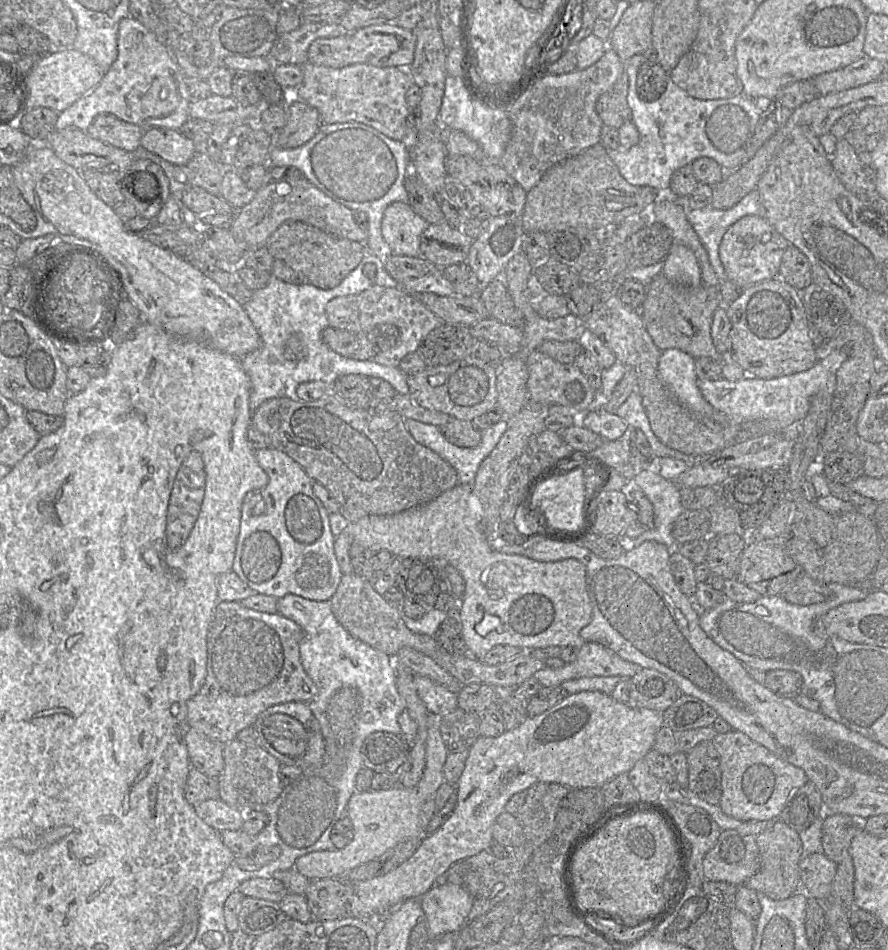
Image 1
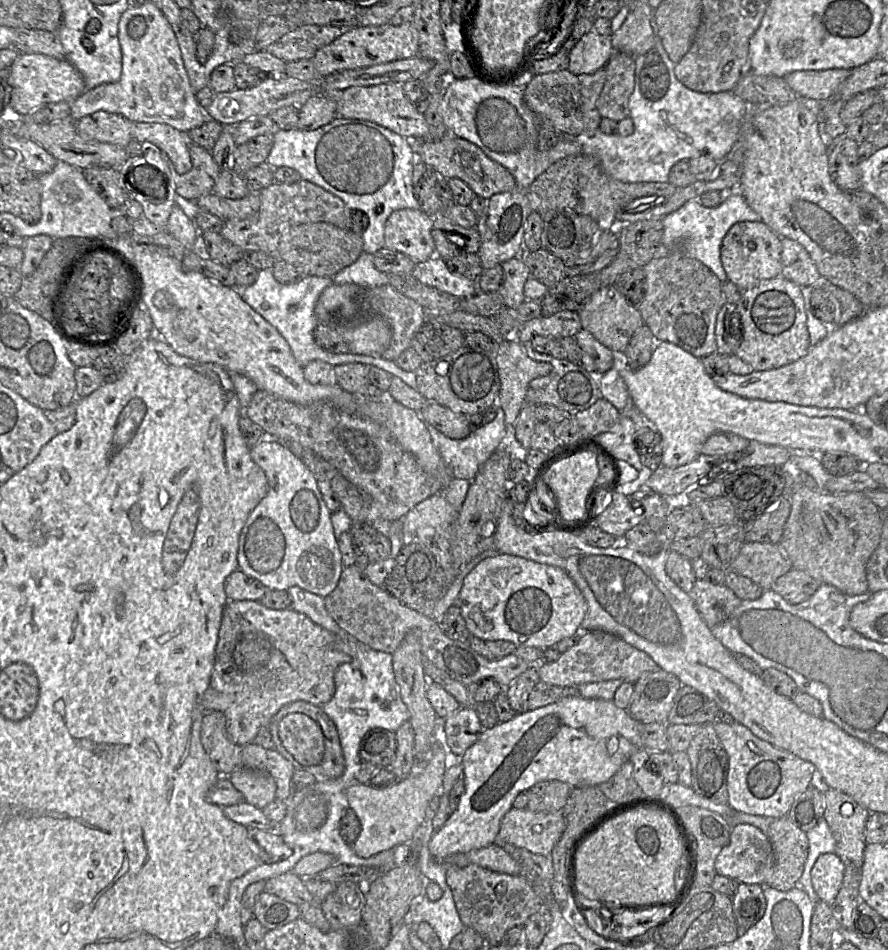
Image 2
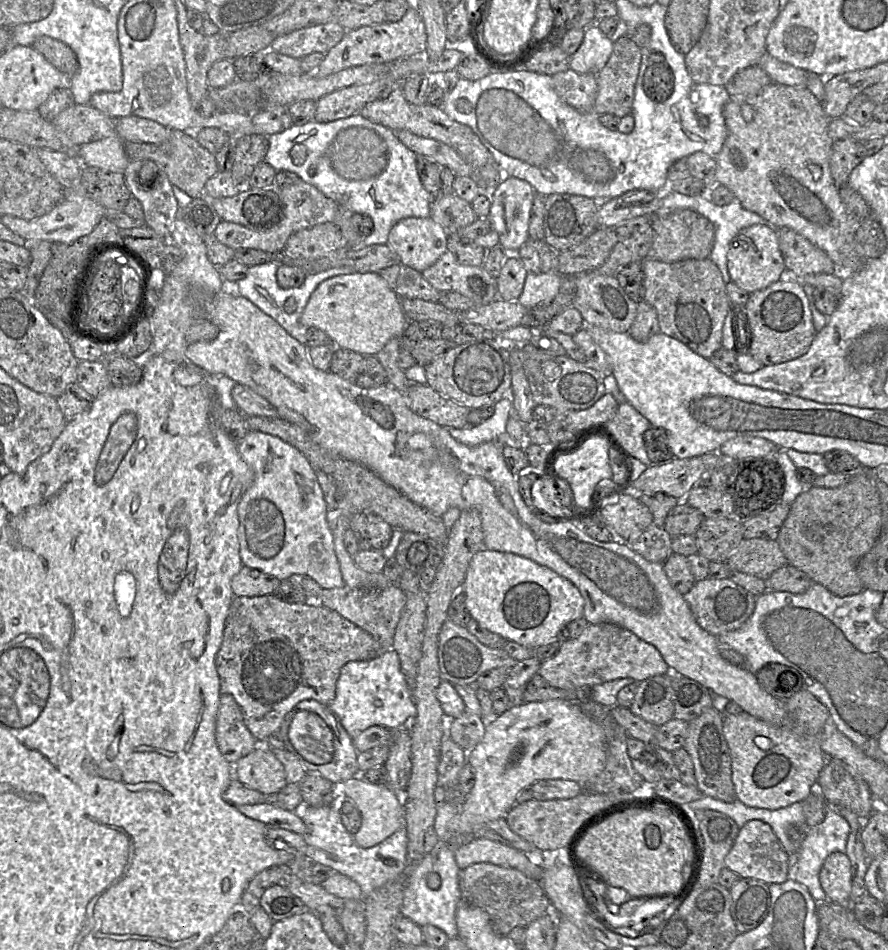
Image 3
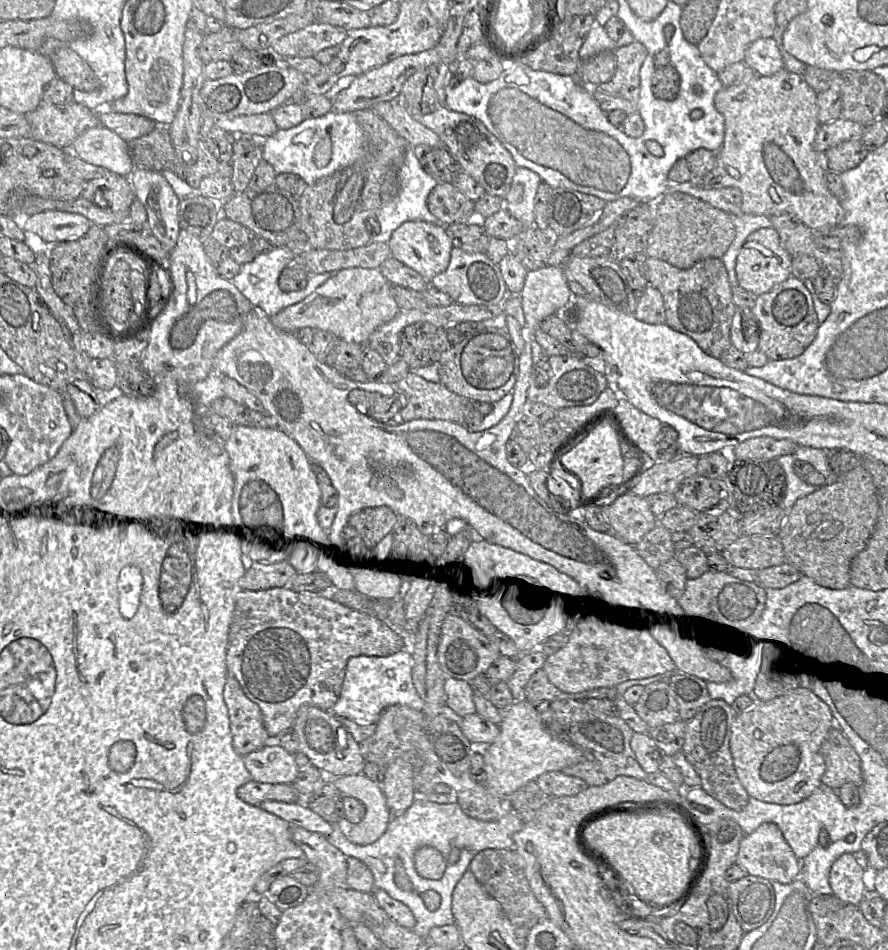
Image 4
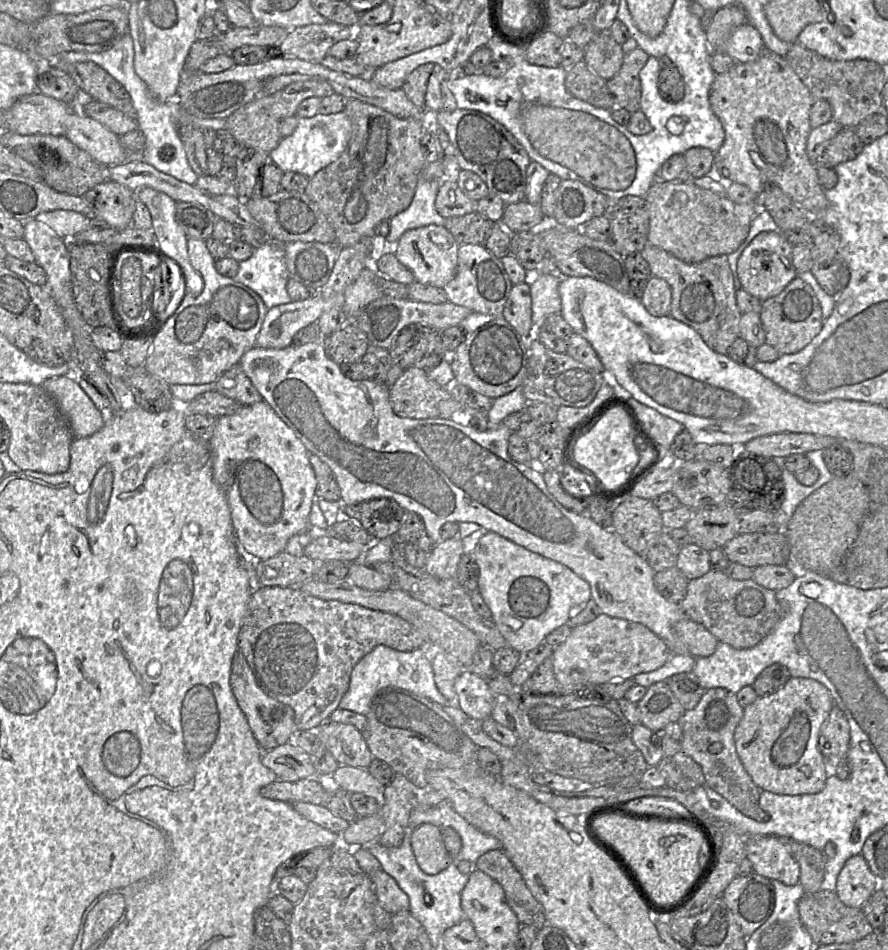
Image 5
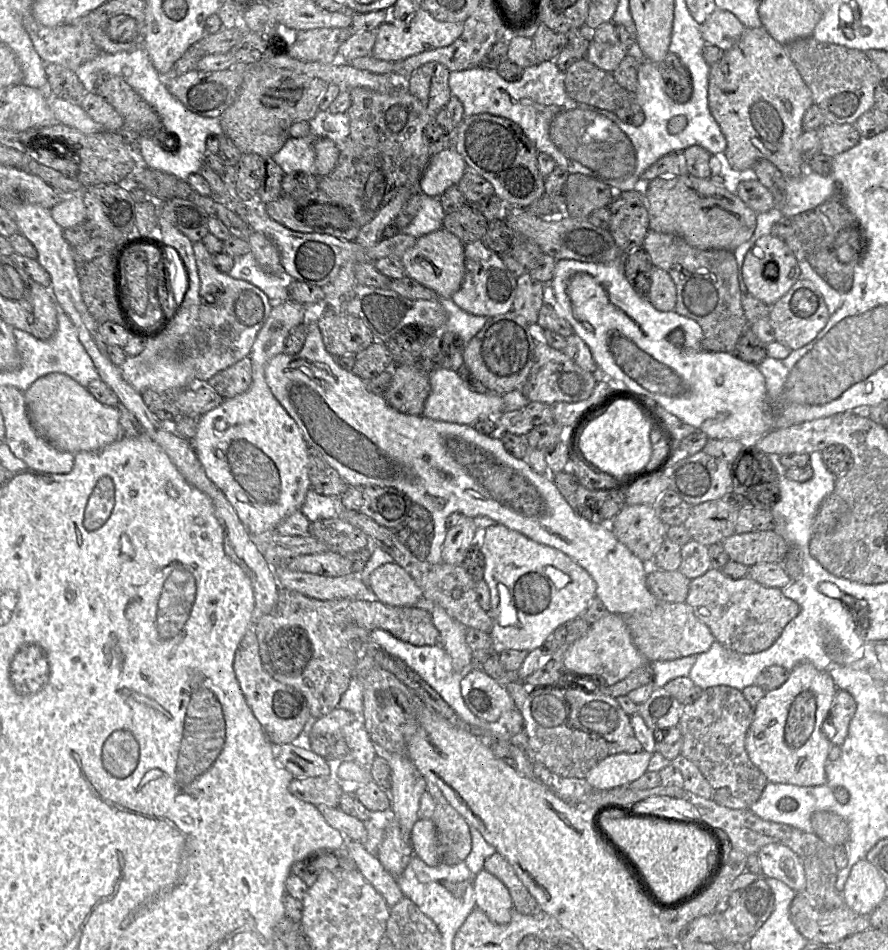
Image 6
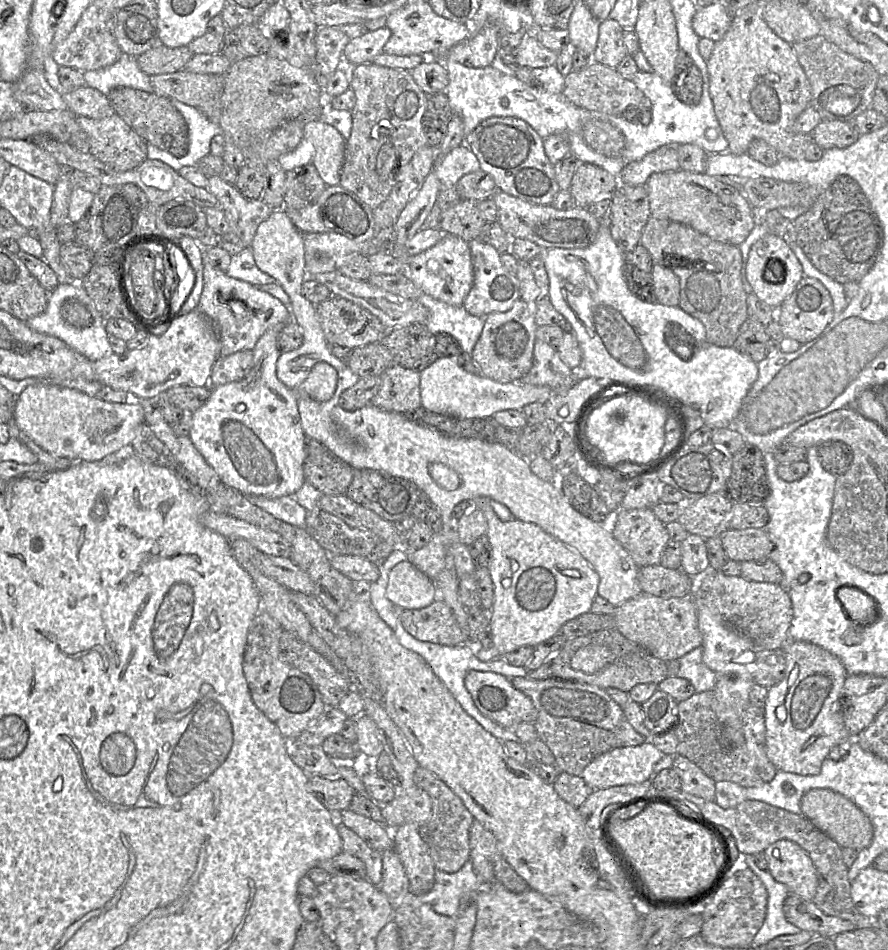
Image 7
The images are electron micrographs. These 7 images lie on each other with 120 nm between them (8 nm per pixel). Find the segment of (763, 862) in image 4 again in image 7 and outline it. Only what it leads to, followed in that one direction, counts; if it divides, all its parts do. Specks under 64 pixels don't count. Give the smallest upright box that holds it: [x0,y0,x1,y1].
[764,840,818,901]

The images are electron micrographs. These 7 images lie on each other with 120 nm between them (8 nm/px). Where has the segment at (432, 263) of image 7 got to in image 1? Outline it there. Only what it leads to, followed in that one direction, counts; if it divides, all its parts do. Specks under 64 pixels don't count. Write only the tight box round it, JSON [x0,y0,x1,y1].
[381,201,428,257]

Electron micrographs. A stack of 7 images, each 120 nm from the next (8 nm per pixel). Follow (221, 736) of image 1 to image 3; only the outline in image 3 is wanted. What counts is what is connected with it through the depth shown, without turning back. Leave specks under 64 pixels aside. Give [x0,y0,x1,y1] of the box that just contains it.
[215,593,383,744]

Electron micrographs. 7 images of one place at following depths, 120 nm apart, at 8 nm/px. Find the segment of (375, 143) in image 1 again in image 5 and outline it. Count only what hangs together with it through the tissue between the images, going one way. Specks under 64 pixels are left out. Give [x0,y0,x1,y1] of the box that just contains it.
[269,111,446,249]

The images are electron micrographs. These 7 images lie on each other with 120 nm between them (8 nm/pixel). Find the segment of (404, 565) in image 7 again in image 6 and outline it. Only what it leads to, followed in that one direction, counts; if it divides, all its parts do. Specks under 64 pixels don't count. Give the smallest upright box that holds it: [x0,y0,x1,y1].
[368,563,422,607]

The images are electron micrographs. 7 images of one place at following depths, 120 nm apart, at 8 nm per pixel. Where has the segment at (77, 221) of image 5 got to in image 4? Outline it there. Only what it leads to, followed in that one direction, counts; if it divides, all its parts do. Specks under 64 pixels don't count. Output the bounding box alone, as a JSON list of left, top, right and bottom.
[22,210,91,245]

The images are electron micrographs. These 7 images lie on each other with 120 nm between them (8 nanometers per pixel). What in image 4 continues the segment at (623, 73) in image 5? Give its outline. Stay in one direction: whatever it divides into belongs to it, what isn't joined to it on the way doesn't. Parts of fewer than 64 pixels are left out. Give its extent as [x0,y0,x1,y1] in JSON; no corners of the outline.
[592,41,648,115]

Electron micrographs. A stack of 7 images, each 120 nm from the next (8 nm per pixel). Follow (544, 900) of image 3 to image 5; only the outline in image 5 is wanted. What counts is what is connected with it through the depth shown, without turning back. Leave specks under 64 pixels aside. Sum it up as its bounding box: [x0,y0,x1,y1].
[474,849,547,930]

